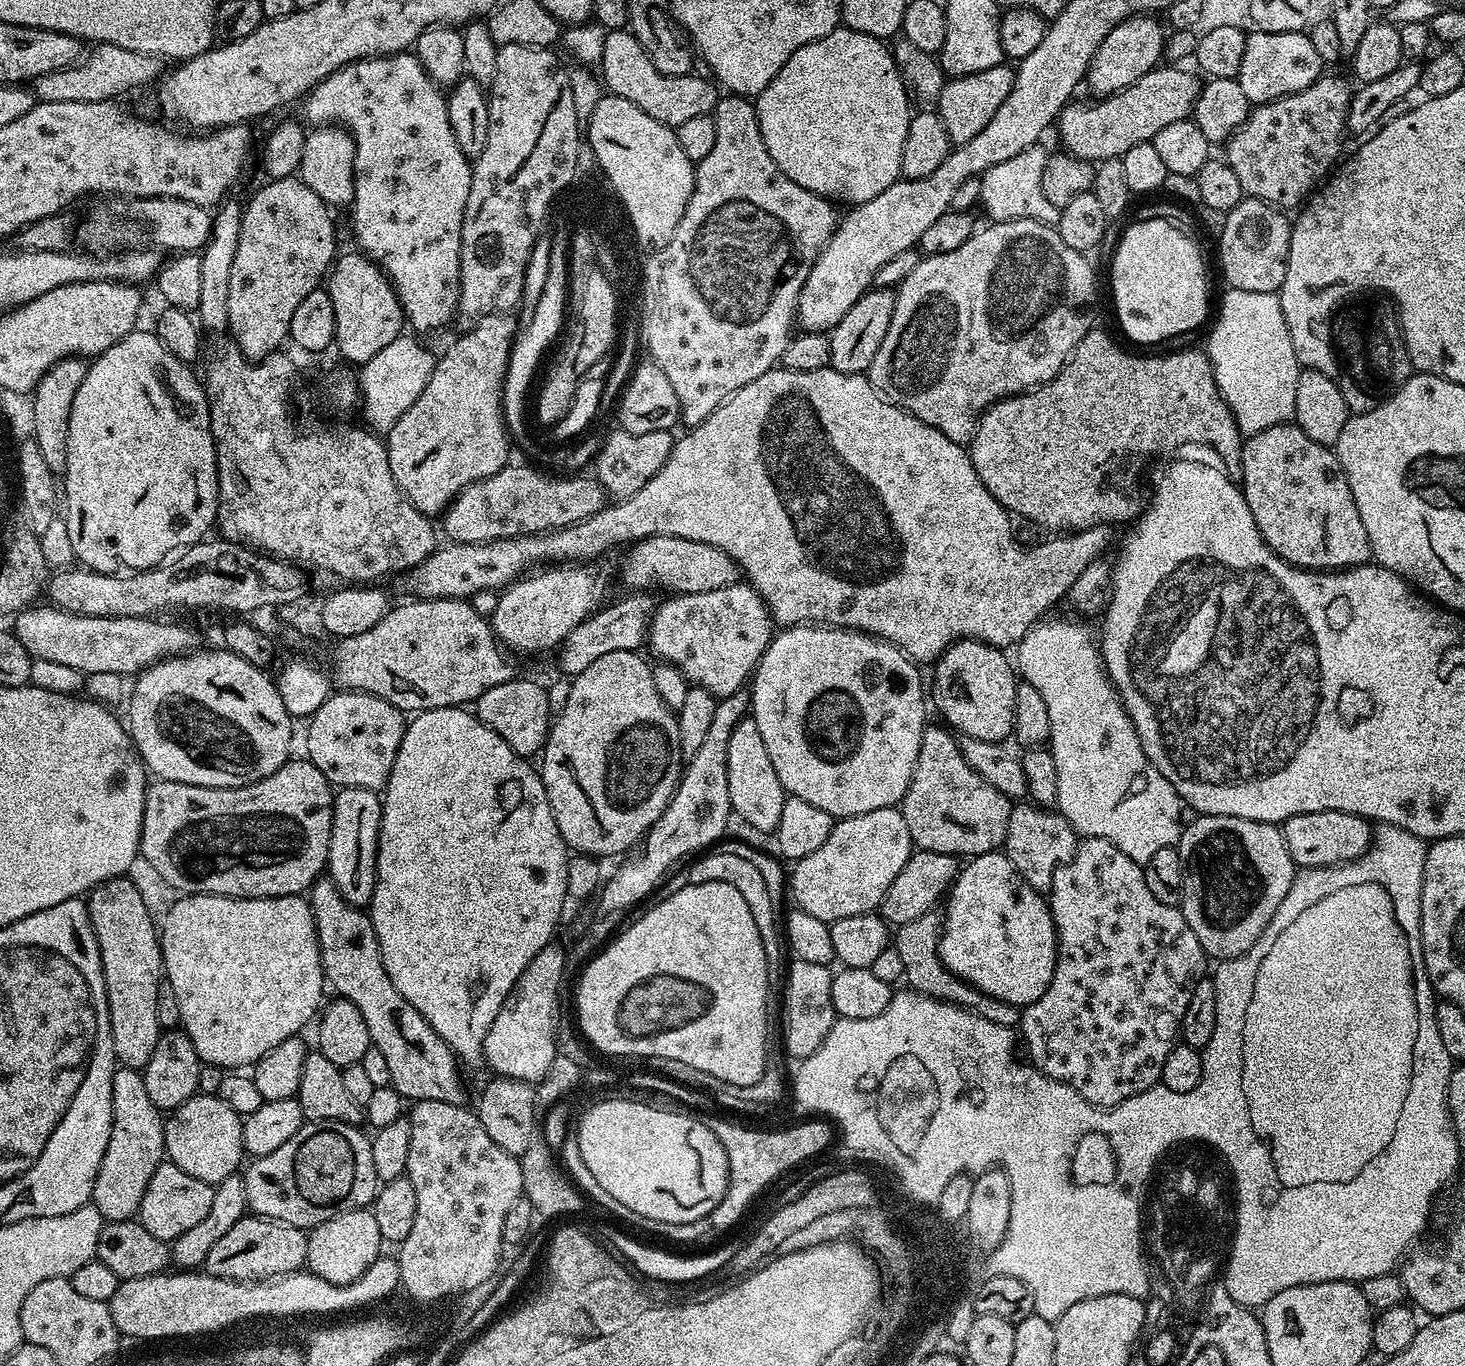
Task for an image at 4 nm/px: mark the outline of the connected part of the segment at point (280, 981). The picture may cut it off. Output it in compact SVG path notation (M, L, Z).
M191 894L181 895L180 900L172 904L172 909L162 920L162 931L159 933L160 953L164 959L163 975L174 986L174 994L178 998L178 1010L180 1011L180 1022L182 1030L194 1042L194 1050L200 1055L204 1064L213 1064L225 1070L244 1070L249 1066L255 1066L258 1061L274 1046L286 1042L286 1038L301 1035L308 1023L317 1019L321 1011L320 999L326 992L326 981L324 979L324 967L320 957L318 946L318 934L314 926L312 908L303 895L298 896L263 896L253 900L237 900L235 896L193 896Z

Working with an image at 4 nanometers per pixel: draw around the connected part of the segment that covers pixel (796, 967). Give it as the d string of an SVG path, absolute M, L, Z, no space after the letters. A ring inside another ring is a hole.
M793 959L786 968L786 979L783 981L784 987L784 1048L795 1058L803 1058L814 1054L818 1046L830 1034L830 1030L837 1022L837 1014L834 1010L834 1002L830 1002L830 986L834 972L829 965L819 964L818 962L802 962Z

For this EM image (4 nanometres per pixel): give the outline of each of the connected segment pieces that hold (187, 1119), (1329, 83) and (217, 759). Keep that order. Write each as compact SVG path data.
M197 1094L191 1096L182 1106L171 1109L170 1115L164 1121L164 1151L167 1159L186 1174L198 1178L202 1182L213 1186L222 1183L227 1176L237 1175L240 1159L245 1159L246 1153L242 1142L242 1126L244 1121L226 1102L220 1100L219 1095L205 1096Z
M1322 74L1298 94L1283 96L1269 104L1255 105L1242 126L1238 126L1236 133L1223 145L1223 159L1228 161L1234 174L1238 174L1238 182L1242 182L1245 197L1261 200L1281 210L1296 210L1333 171L1334 165L1341 159L1340 147L1344 144L1344 136L1346 137L1348 107L1354 88L1342 77L1328 75Z
M217 646L213 652L197 650L189 652L186 656L170 656L167 660L157 660L155 664L145 668L143 672L135 677L132 695L127 701L128 720L126 727L131 735L132 743L136 745L140 753L144 767L153 777L170 782L182 782L183 784L201 784L207 788L237 788L258 782L270 774L274 774L283 764L290 759L288 751L292 748L292 724L293 717L289 716L286 706L282 702L282 694L276 689L276 681L263 668L246 662L238 654L229 652L223 647Z

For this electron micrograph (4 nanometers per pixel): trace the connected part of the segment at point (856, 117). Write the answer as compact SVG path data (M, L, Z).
M838 26L830 34L818 38L814 42L810 42L798 50L794 50L791 60L786 62L786 66L782 66L782 70L778 70L778 74L772 79L770 86L766 86L766 90L762 90L759 96L755 97L754 103L756 105L756 112L760 116L758 118L758 126L762 130L762 142L766 142L766 150L770 150L770 158L774 158L774 162L778 162L778 170L782 170L782 174L786 174L786 178L791 178L793 182L798 182L798 186L802 186L805 190L810 190L814 194L823 196L825 200L833 202L839 202L839 200L841 200L841 202L844 203L844 206L855 206L862 202L870 202L870 198L878 198L878 194L882 194L882 190L886 190L890 185L901 179L900 167L902 166L902 142L906 142L907 124L912 121L914 115L913 109L908 109L908 100L910 101L910 92L905 85L903 76L900 74L900 67L897 66L896 60L892 56L891 47L889 47L881 37L862 34L861 32L856 32L853 28Z

